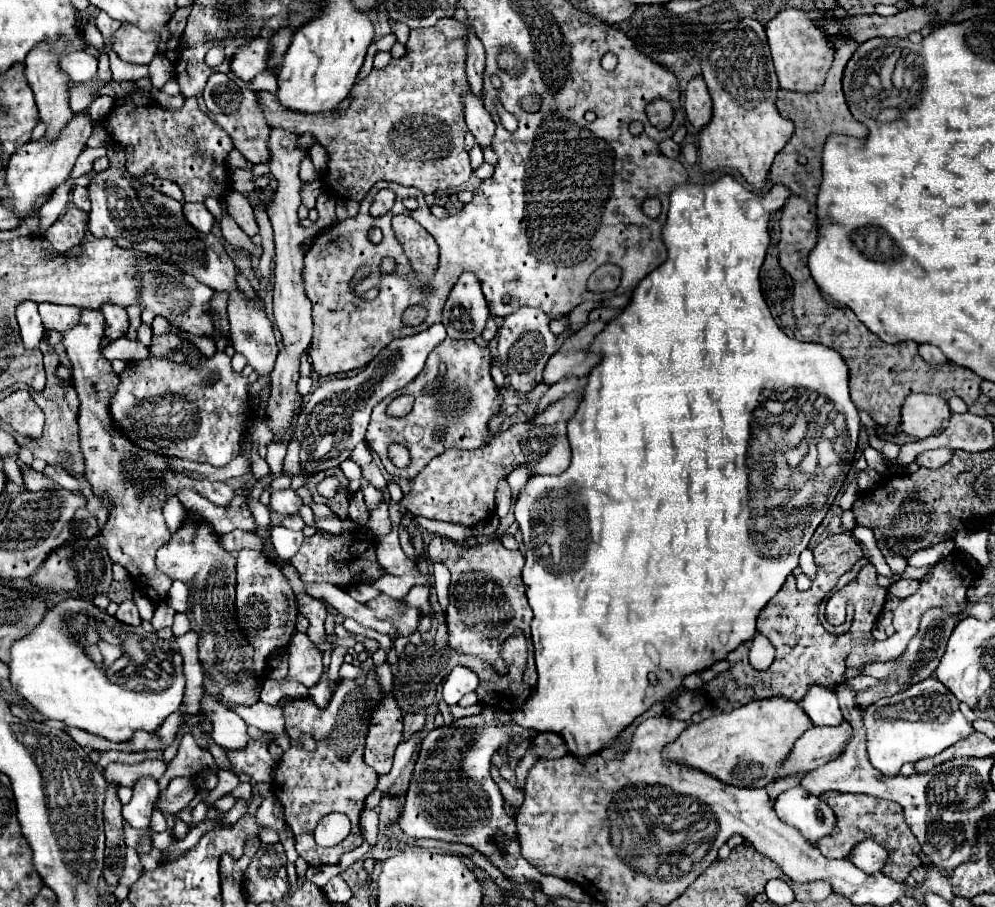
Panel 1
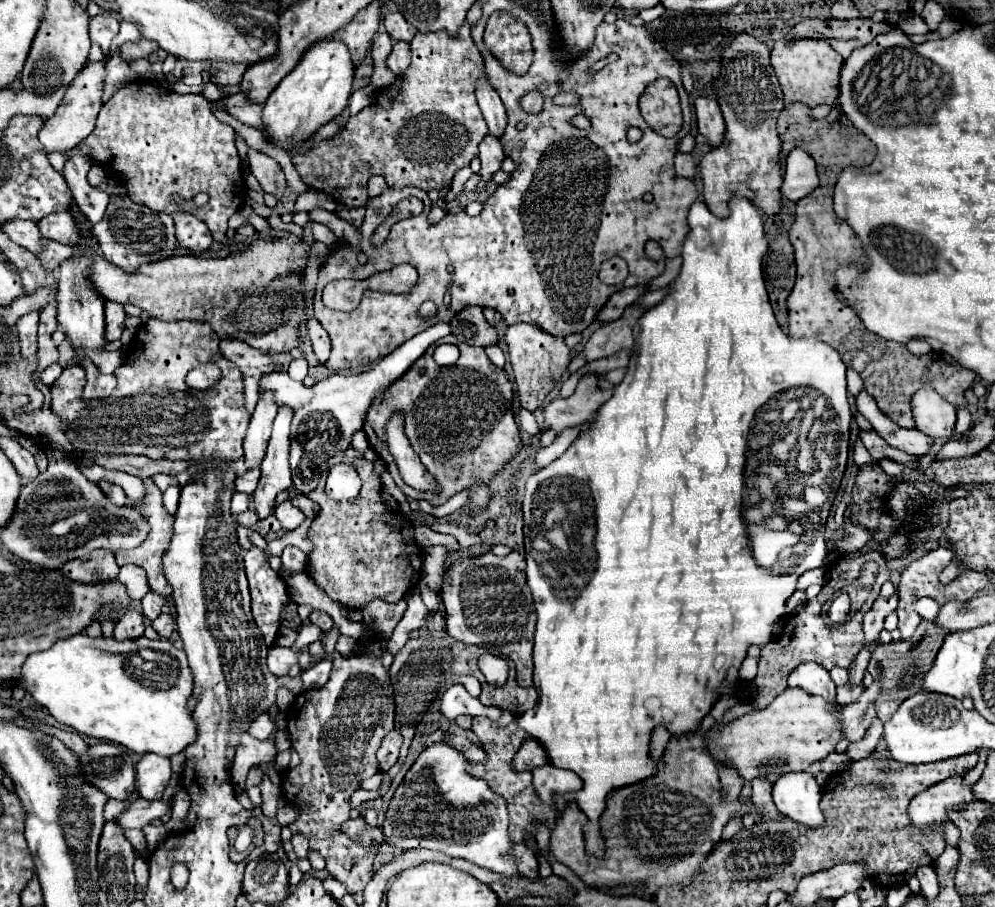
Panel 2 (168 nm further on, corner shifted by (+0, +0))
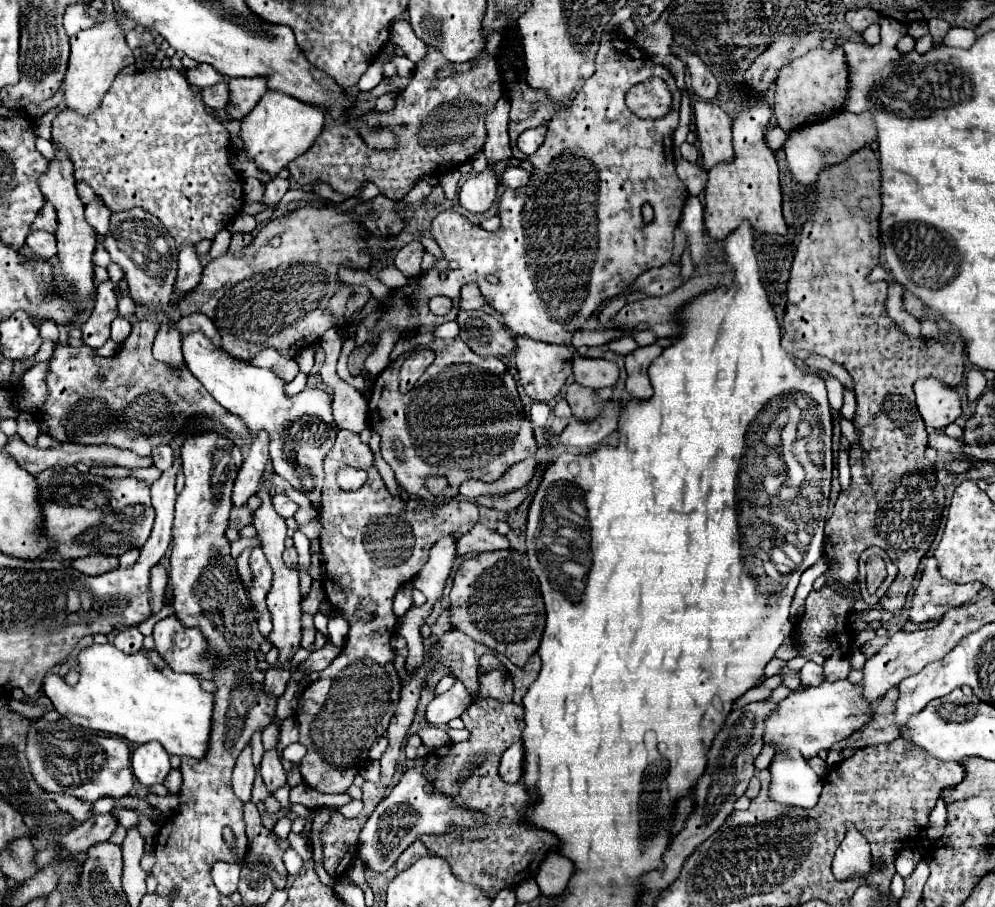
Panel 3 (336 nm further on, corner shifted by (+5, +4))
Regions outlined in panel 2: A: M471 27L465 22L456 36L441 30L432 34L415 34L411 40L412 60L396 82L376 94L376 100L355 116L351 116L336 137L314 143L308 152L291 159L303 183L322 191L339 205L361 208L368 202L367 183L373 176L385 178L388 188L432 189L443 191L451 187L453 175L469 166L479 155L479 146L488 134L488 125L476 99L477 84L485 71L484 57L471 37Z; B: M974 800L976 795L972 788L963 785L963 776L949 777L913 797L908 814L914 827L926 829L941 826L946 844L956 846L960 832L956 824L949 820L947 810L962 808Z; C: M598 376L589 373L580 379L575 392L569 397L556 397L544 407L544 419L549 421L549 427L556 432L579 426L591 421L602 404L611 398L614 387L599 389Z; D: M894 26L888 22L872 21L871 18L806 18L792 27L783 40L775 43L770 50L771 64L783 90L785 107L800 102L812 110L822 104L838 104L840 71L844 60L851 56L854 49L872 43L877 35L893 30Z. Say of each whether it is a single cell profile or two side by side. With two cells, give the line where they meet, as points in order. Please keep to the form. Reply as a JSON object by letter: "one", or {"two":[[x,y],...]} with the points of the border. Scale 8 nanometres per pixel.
{"A":"one","B":"one","C":"one","D":{"two":[[783,40],[793,41],[802,38],[823,39],[837,51],[843,60]]}}

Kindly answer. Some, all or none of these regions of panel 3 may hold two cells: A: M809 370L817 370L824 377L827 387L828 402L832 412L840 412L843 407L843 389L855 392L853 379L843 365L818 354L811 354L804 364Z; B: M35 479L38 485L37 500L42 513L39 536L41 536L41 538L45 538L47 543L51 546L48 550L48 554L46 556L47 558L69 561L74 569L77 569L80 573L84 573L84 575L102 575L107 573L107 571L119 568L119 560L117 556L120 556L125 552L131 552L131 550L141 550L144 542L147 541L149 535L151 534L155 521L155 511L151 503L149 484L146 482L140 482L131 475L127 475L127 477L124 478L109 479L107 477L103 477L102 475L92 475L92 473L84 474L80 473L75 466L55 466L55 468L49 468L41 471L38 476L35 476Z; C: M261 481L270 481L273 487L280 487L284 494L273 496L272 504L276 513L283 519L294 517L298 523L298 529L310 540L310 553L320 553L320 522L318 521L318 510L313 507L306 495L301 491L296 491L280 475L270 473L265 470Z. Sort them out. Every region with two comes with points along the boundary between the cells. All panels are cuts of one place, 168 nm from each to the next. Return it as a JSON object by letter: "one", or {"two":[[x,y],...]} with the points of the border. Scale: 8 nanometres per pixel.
{"A":{"two":[[820,372],[823,370],[830,373],[844,388]]},"B":{"two":[[116,556],[92,553],[76,558],[71,562]]},"C":{"two":[[284,494],[298,507],[294,516]]}}

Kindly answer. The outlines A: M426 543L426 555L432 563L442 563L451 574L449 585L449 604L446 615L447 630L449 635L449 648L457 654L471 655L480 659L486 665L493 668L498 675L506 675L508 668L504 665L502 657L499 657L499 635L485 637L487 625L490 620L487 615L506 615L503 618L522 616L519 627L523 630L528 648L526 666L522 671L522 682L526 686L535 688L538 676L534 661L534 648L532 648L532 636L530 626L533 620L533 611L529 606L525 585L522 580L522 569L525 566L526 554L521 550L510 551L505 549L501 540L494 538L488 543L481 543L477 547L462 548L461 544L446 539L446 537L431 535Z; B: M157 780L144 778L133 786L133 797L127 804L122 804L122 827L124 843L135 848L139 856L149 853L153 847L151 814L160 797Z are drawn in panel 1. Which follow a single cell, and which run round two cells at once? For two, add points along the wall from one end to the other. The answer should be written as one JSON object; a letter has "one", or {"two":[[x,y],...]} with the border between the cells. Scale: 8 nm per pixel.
{"A":"one","B":{"two":[[124,820],[139,833],[135,847]]}}

